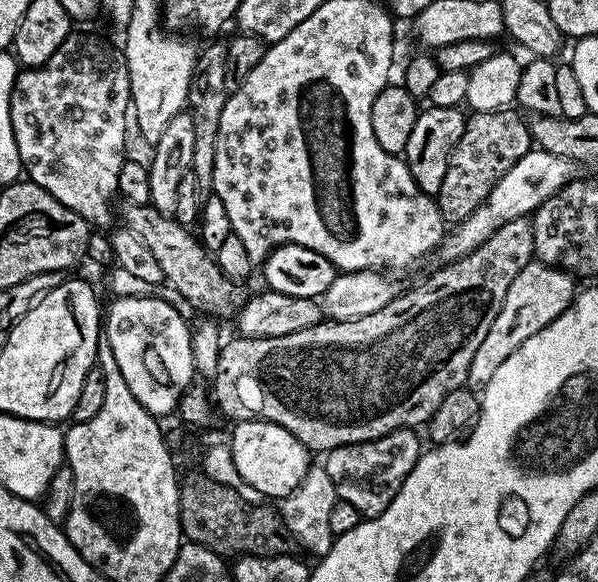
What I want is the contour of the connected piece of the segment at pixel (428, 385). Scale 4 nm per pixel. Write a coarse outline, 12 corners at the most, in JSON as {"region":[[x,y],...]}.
{"region":[[531,219],[353,320],[220,350],[215,407],[312,454],[467,385]]}

